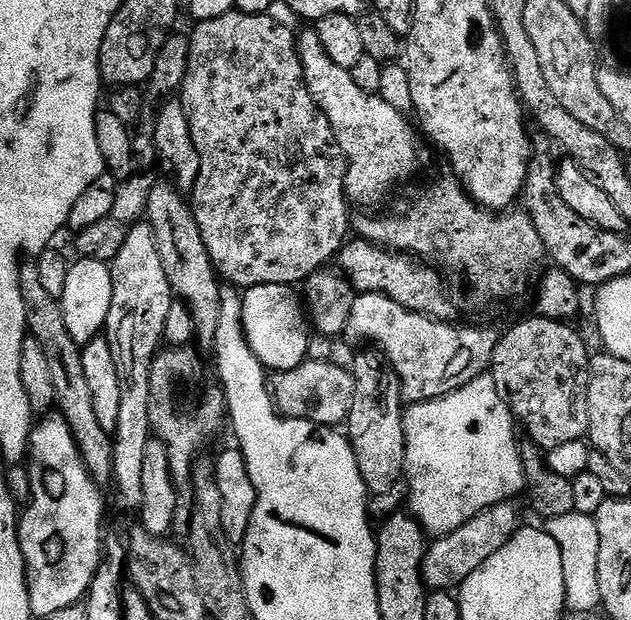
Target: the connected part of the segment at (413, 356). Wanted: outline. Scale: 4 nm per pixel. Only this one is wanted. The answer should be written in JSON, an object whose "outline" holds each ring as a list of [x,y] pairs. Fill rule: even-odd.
{"outline":[[[369,291],[357,294],[346,335],[360,343],[356,345],[378,345],[388,356],[398,373],[400,392],[408,405],[446,397],[485,374],[492,366],[498,342],[497,332],[455,327],[452,321],[402,309],[398,301]]]}

